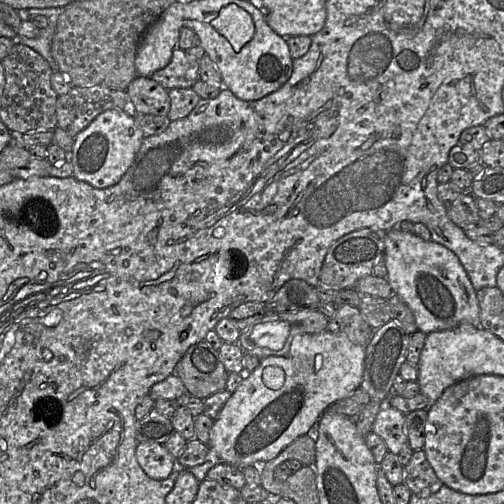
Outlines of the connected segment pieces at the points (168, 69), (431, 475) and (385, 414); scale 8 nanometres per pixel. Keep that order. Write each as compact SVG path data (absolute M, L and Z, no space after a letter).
M176 47L169 63L150 77L167 90L190 88L199 78L199 61L190 58L185 50Z
M423 450L413 452L409 463L404 467L403 483L412 494L421 498L436 493L442 486L442 481L436 476Z
M389 405L380 409L371 431L383 439L392 454L399 454L407 443L405 415Z

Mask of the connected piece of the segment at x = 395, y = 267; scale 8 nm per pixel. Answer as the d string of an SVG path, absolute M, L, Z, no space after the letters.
M393 228L386 234L383 259L387 267L386 279L393 294L397 294L411 309L419 331L430 334L453 329L462 322L469 322L475 328L482 328L476 290L454 252L433 240L425 241L412 232Z

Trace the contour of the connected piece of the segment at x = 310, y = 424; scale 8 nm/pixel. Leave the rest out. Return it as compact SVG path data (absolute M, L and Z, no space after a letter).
M328 330L317 334L297 334L293 337L290 350L286 355L268 356L260 360L259 365L250 373L243 373L243 380L225 403L217 418L214 420L210 431L208 447L210 452L219 462L232 465L237 468L245 468L259 465L275 458L283 449L295 439L308 433L313 433L321 415L335 402L350 396L356 389L360 388L363 376L363 364L366 346L351 342L344 334L335 334Z

